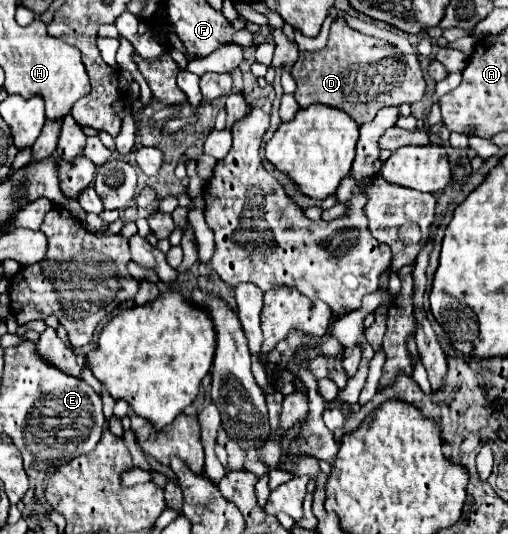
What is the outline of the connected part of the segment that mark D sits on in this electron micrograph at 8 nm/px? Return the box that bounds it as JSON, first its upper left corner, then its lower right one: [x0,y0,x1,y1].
[290,20,426,126]

